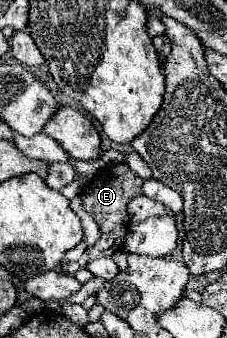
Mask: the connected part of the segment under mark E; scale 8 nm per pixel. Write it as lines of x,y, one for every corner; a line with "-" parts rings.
111,164
107,168
103,168
103,172
99,172
85,188
83,188
83,208
93,216
93,220
99,224
101,230
101,238
85,250
85,254
75,260
75,262
67,262
63,264
63,272
73,276
79,268
83,268
87,264
87,260
91,258
101,258
101,256
113,256
117,250
123,248
123,240
125,240
125,232
129,228
129,214
127,214
127,204
133,200
133,196
141,196
141,186
143,180
133,176
133,172
129,172
127,164

